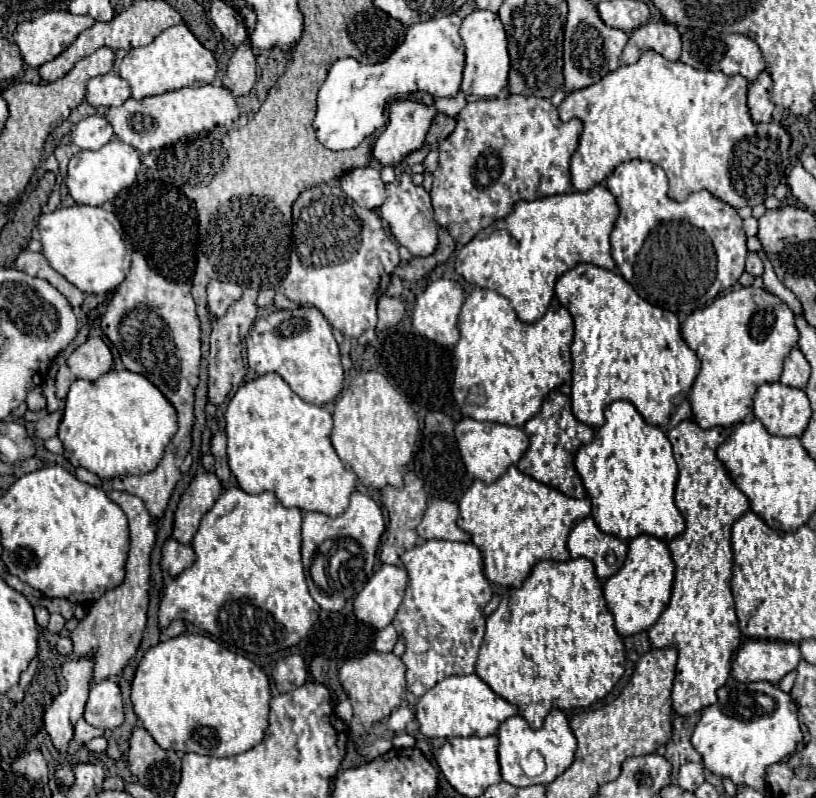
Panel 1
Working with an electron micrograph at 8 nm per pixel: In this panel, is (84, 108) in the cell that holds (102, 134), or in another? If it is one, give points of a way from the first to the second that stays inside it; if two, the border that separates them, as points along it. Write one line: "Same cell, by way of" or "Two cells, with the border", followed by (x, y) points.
Two cells, with the border (73, 126), (80, 122), (80, 120), (84, 120), (84, 118), (88, 118), (88, 116), (93, 116), (94, 114), (98, 113)

